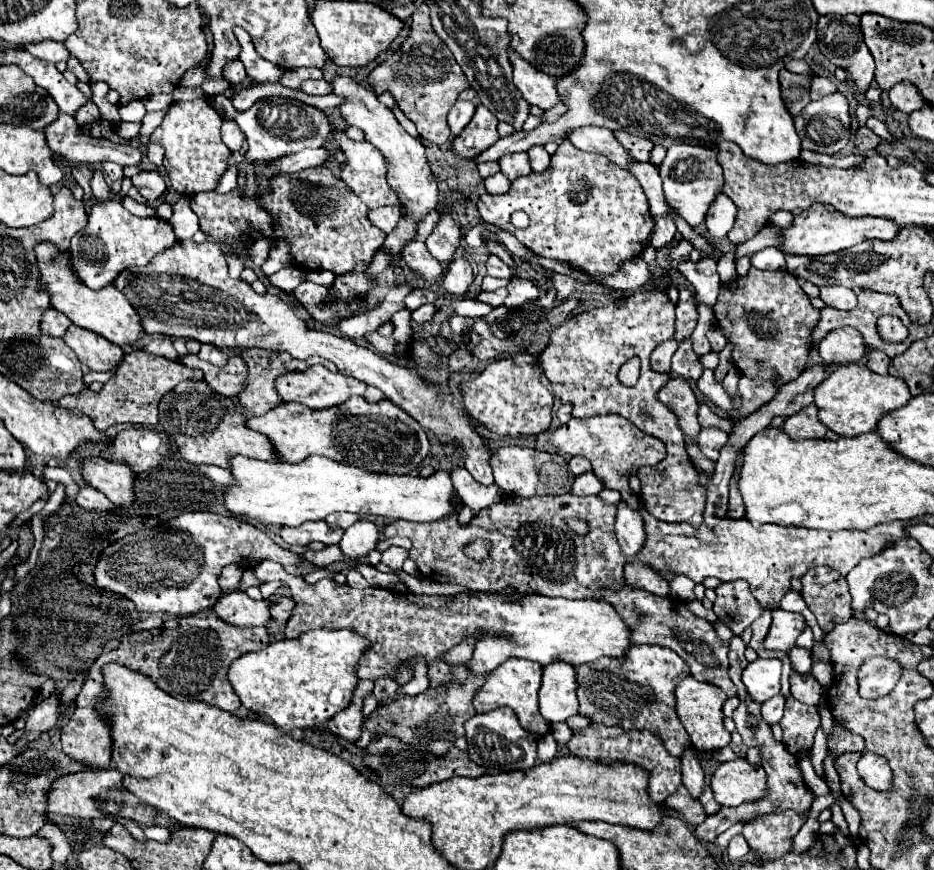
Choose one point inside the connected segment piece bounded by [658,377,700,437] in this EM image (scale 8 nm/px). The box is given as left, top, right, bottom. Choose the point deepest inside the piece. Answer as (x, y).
(677, 394)

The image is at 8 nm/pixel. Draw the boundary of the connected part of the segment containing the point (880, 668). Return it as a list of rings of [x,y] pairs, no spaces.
[[[872,657],[864,661],[858,673],[860,695],[866,699],[876,699],[880,695],[886,695],[898,681],[898,675],[900,675],[900,665],[892,659]]]

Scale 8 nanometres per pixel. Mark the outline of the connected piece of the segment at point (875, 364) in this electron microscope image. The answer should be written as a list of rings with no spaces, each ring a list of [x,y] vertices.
[[[870,349],[868,351],[868,357],[866,357],[866,367],[874,373],[880,373],[880,375],[886,375],[888,373],[888,363],[890,363],[890,357],[884,353],[884,351],[878,351],[878,349]]]

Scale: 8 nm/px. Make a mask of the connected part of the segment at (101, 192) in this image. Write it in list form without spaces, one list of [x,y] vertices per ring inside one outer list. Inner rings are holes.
[[[94,171],[94,177],[92,177],[92,193],[98,201],[122,201],[126,197],[126,193],[132,187],[132,181],[130,178],[125,177],[120,193],[114,193],[106,181],[106,177],[100,173],[100,171]]]

